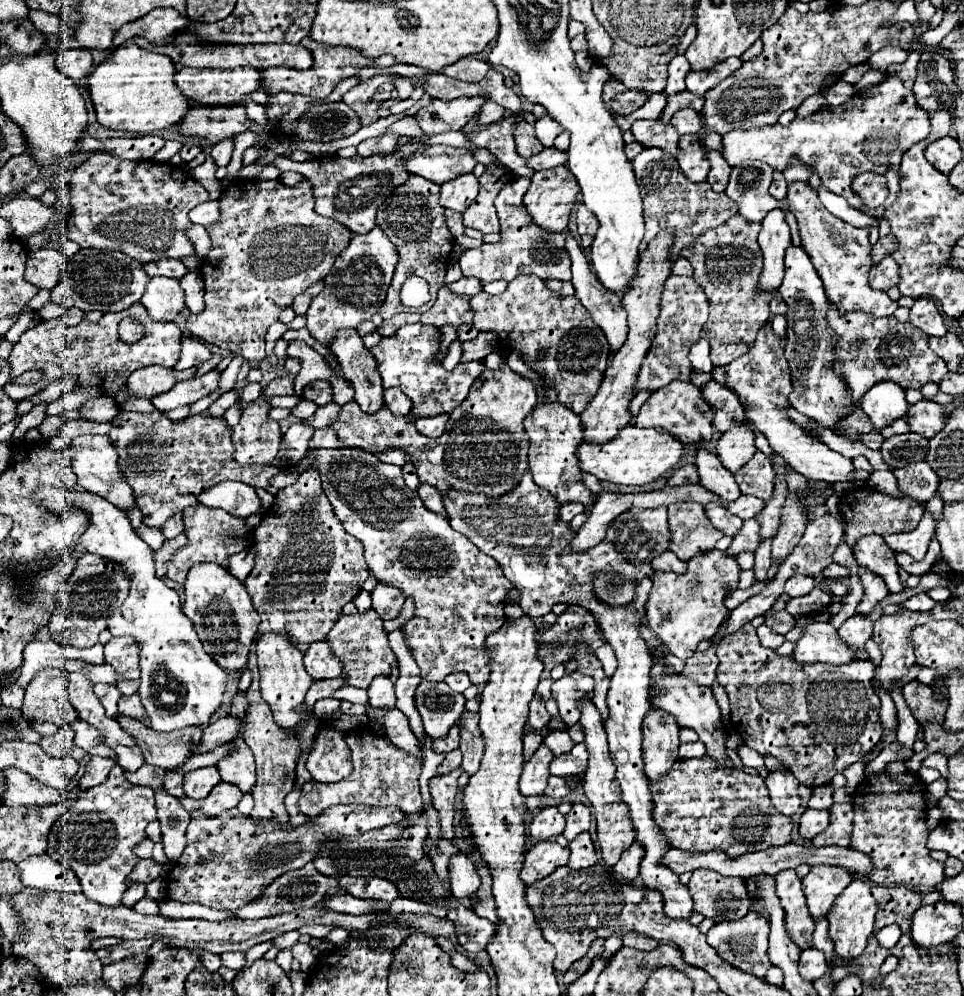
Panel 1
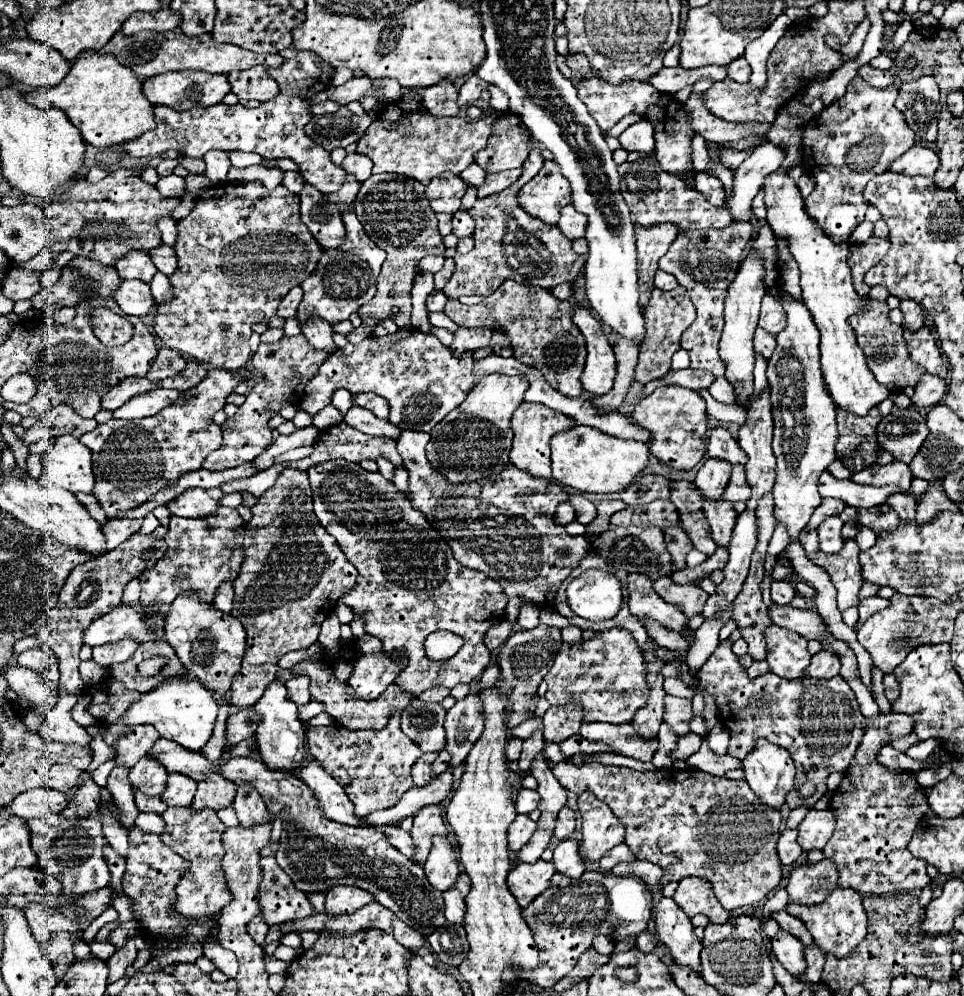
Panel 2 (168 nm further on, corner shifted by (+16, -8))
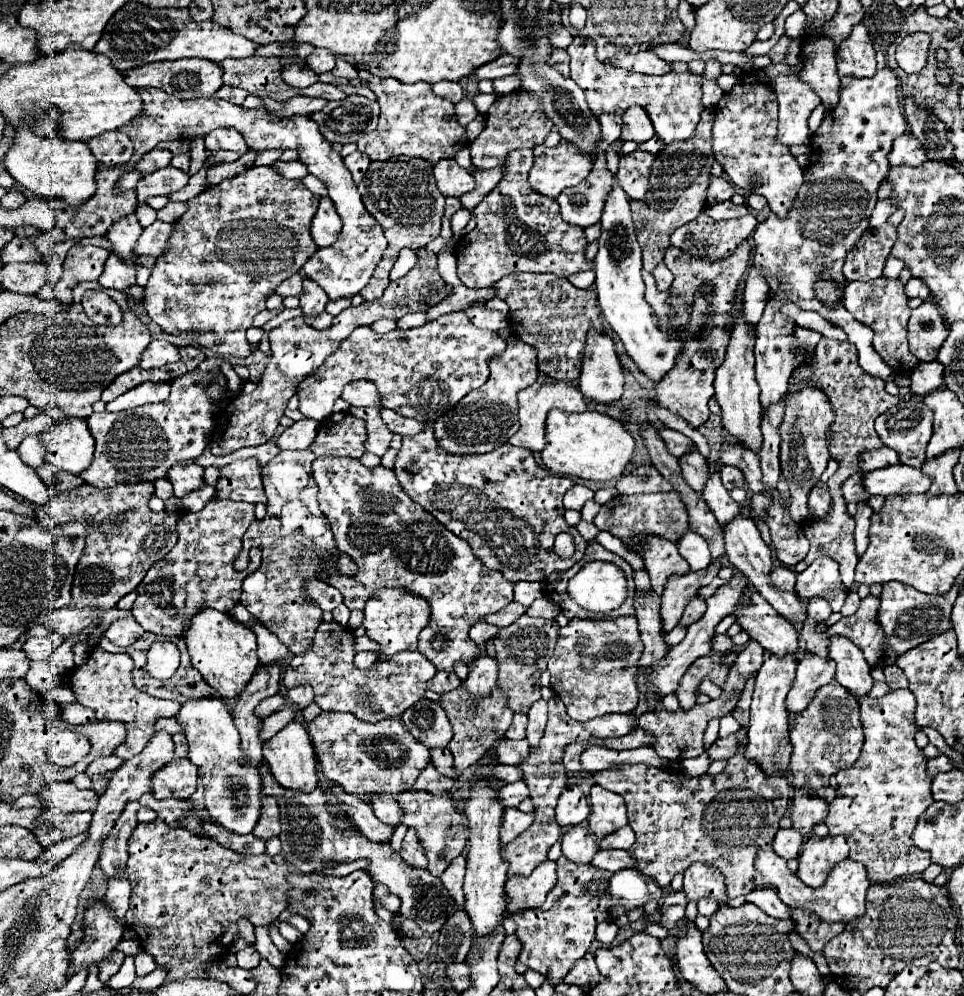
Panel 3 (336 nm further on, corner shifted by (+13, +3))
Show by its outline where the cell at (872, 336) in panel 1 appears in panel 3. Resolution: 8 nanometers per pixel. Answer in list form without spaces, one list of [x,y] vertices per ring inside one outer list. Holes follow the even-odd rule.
[[[881,276],[869,284],[849,282],[845,286],[843,306],[853,314],[855,320],[863,322],[865,326],[869,326],[875,332],[873,348],[881,354],[881,358],[887,362],[887,366],[891,366],[897,372],[905,372],[905,368],[907,368],[907,372],[911,372],[919,364],[919,360],[907,348],[907,320],[909,320],[911,310],[907,310],[907,296],[905,296],[899,280],[885,280]]]

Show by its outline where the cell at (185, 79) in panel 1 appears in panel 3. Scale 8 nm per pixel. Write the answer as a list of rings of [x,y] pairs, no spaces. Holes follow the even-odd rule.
[[[179,58],[171,62],[155,62],[147,66],[139,66],[127,70],[127,84],[133,88],[159,88],[177,98],[199,98],[199,96],[215,96],[215,92],[223,86],[223,70],[219,64],[211,60],[195,60],[195,58]]]

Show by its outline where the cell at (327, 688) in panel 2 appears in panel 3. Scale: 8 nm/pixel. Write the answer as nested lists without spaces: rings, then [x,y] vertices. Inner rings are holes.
[[[321,622],[309,650],[289,660],[283,676],[285,686],[291,688],[297,684],[311,684],[315,690],[315,702],[321,708],[329,708],[329,712],[351,712],[365,722],[399,716],[425,694],[427,680],[431,680],[437,670],[431,662],[427,662],[427,658],[423,658],[423,654],[403,652],[387,662],[375,662],[375,668],[359,670],[353,666],[353,638],[355,636],[347,626]]]

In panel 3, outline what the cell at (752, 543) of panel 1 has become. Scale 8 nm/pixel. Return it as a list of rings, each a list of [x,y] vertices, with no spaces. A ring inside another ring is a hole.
[[[711,562],[705,570],[687,572],[687,574],[671,574],[667,580],[667,586],[661,596],[661,618],[663,618],[663,630],[673,630],[683,614],[683,608],[687,604],[687,598],[695,596],[701,586],[707,586],[717,572],[721,570],[719,562]]]

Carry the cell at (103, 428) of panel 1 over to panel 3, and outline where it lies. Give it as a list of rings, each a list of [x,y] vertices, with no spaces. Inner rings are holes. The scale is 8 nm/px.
[[[31,434],[31,436],[27,436],[27,438],[19,444],[19,448],[17,448],[21,460],[23,460],[25,464],[29,464],[31,468],[39,468],[39,466],[45,462],[45,448],[43,448],[43,442],[41,442],[39,438],[41,438],[41,436]]]

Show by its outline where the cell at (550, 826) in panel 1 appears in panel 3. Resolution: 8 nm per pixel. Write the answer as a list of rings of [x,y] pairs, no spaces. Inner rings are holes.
[[[505,808],[505,818],[501,826],[501,844],[509,844],[515,840],[521,832],[525,832],[535,820],[533,812],[521,812],[517,808]]]

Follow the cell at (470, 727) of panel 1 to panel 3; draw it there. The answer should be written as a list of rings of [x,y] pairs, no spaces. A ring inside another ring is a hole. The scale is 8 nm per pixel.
[[[481,654],[471,662],[469,666],[469,678],[463,680],[463,688],[473,696],[473,698],[485,698],[491,694],[491,688],[495,686],[497,680],[497,662],[489,658],[487,654]]]

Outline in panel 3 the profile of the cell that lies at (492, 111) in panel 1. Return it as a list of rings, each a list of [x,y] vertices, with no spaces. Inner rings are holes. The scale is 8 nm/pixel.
[[[463,98],[461,102],[455,104],[455,114],[457,114],[459,122],[463,122],[463,126],[465,126],[465,124],[469,124],[471,120],[475,120],[475,116],[477,116],[479,112],[477,112],[475,104],[473,104],[469,98]]]

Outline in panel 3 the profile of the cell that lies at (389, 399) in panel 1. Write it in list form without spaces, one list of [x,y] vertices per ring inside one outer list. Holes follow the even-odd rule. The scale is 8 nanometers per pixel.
[[[367,380],[347,384],[341,398],[347,400],[351,406],[375,406],[375,408],[381,406],[381,394],[377,386]]]

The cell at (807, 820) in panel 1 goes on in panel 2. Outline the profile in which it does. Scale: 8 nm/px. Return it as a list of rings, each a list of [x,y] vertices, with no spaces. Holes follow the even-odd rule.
[[[784,829],[780,833],[776,851],[778,851],[778,857],[780,857],[782,865],[792,865],[798,859],[802,859],[802,847],[796,843],[796,837],[798,837],[796,829]]]

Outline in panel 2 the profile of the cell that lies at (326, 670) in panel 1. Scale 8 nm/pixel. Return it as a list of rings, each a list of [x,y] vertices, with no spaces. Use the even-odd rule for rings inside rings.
[[[306,675],[292,677],[292,679],[286,683],[288,697],[292,697],[292,701],[296,701],[296,705],[304,705],[304,703],[308,703],[308,701],[310,701],[308,685],[310,685],[310,679],[308,679]]]

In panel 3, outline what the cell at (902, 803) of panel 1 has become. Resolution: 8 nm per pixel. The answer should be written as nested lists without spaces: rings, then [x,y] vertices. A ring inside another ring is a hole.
[[[893,690],[881,698],[863,696],[859,704],[865,744],[857,762],[847,770],[837,772],[837,798],[829,804],[829,816],[825,818],[825,824],[831,836],[847,838],[847,844],[851,848],[849,858],[865,864],[869,880],[873,884],[885,884],[899,876],[921,874],[931,864],[929,854],[925,850],[919,850],[911,840],[917,818],[933,804],[931,780],[925,774],[927,758],[915,744],[915,734],[919,728],[915,724],[915,696],[911,690]]]

